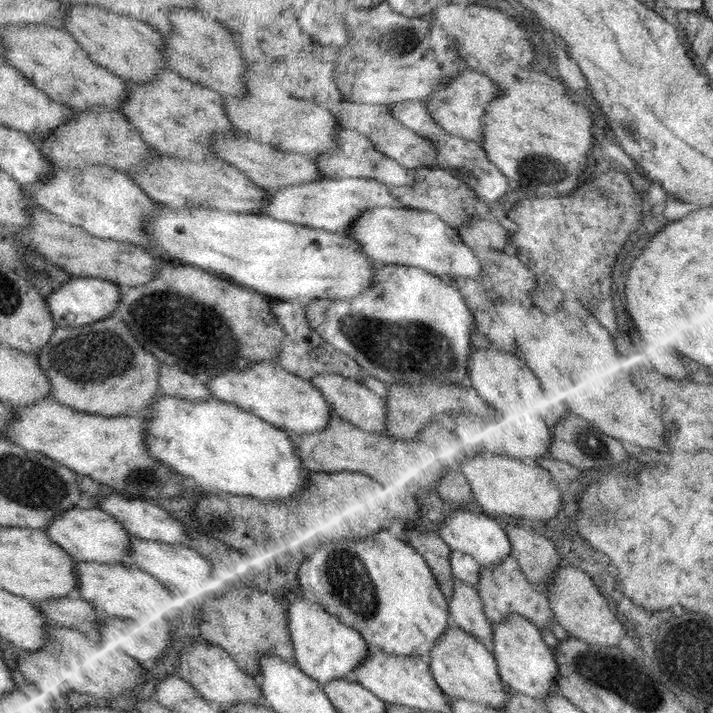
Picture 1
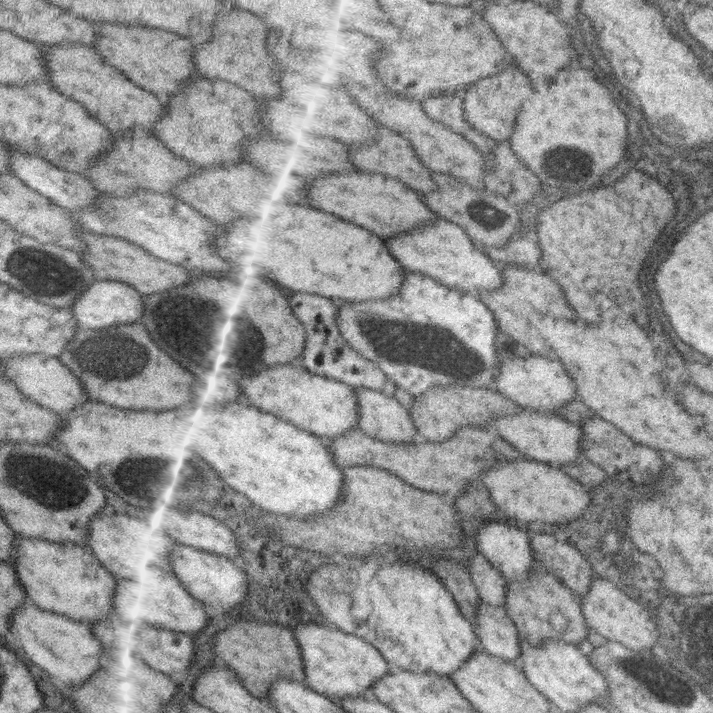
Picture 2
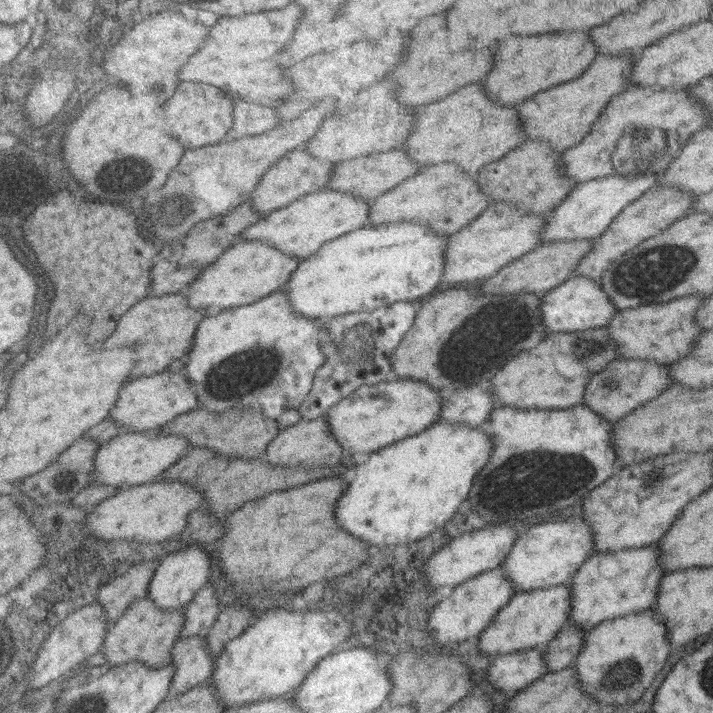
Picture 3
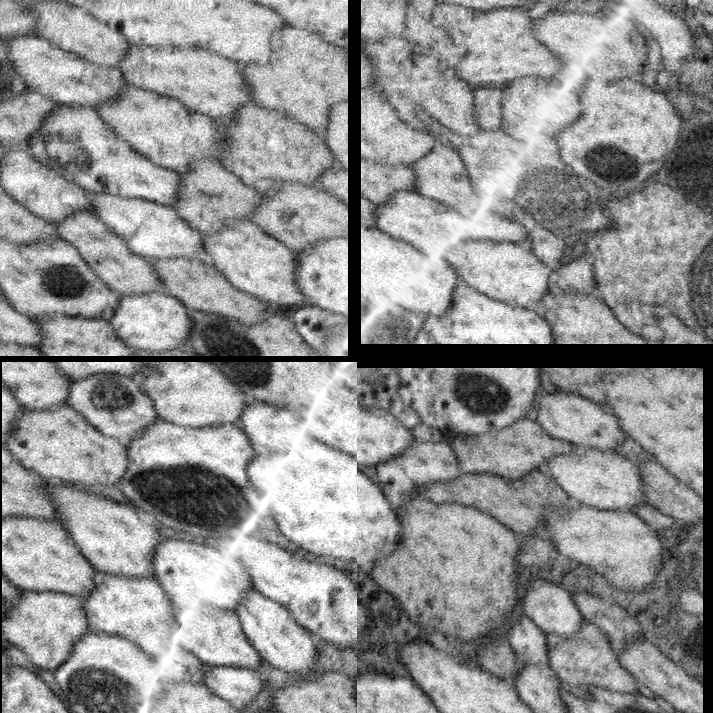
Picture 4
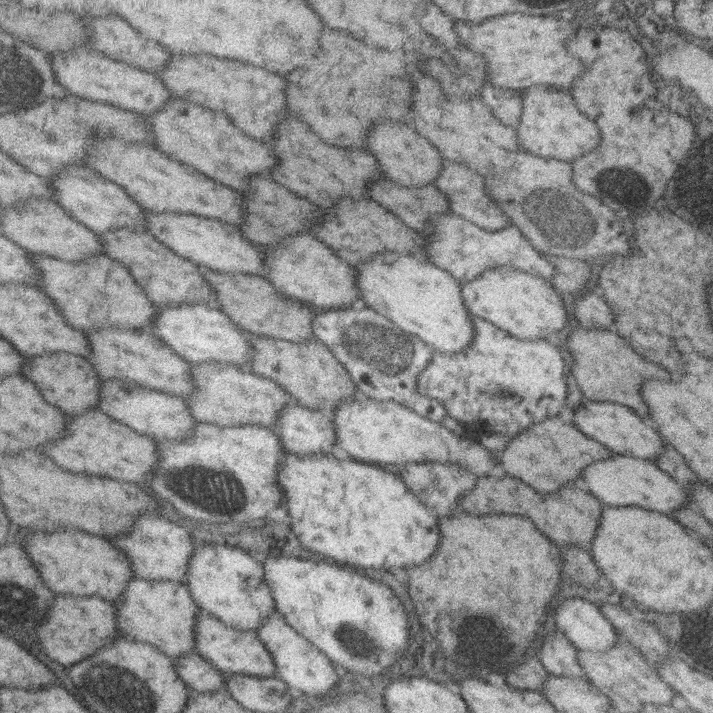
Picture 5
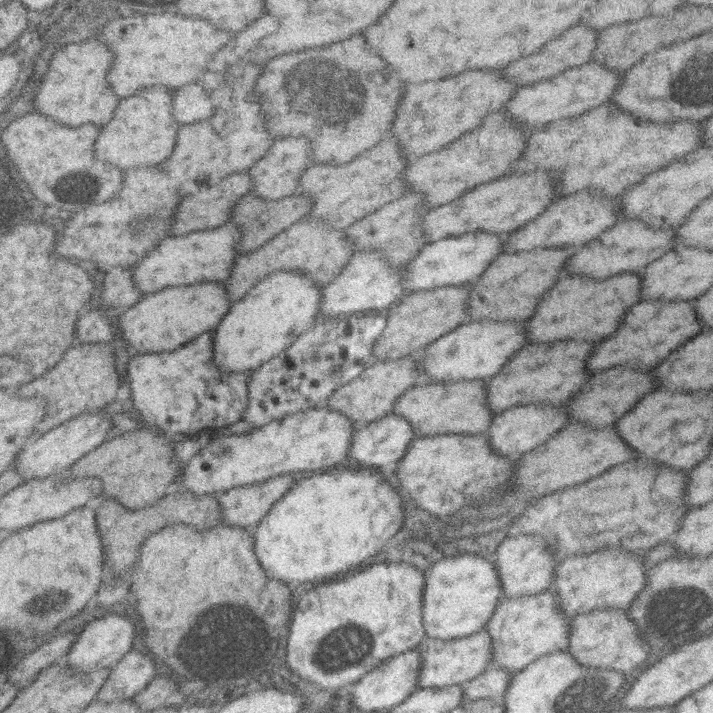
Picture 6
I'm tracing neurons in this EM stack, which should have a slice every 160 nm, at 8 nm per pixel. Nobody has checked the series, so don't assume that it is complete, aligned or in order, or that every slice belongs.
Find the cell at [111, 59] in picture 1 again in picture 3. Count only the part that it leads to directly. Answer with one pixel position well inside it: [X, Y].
[525, 65]

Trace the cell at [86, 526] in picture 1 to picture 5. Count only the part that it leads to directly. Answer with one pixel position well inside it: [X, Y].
[226, 583]

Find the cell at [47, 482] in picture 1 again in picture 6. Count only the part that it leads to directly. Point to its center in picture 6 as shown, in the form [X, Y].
[525, 563]

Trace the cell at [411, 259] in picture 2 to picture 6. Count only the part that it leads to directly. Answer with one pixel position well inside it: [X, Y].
[160, 322]

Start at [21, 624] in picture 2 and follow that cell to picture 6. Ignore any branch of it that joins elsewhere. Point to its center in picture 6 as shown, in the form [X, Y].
[555, 695]

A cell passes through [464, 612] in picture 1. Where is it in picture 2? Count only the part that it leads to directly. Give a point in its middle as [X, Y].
[498, 635]

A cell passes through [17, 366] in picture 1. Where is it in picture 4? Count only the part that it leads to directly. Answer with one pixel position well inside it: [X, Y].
[112, 403]

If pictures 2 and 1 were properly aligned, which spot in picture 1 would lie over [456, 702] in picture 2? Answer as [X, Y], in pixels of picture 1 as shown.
[452, 701]

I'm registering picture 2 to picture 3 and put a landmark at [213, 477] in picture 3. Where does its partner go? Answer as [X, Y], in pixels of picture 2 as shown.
[501, 470]

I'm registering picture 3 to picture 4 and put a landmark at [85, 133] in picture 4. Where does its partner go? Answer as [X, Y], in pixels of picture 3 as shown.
[615, 130]

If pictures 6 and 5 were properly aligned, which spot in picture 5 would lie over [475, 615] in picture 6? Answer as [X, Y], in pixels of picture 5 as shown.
[237, 615]

